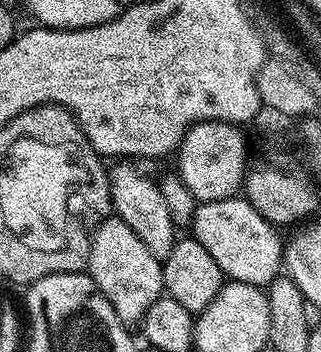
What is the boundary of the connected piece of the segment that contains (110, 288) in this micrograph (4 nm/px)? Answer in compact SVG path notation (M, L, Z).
M116 215L99 221L93 231L88 272L123 323L141 322L148 307L152 307L152 303L156 303L156 299L164 293L162 262L156 259L156 255L149 253L148 247L144 247L143 241L132 232L132 227L128 227L128 223Z

